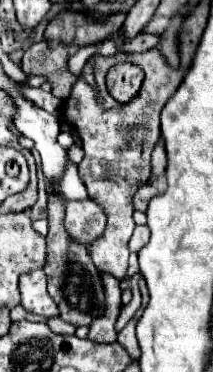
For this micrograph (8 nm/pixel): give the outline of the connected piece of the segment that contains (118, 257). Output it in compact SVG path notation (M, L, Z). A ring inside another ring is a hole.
M158 47L148 49L144 53L116 53L112 57L94 53L88 59L88 63L94 69L94 81L104 101L96 103L94 89L80 75L72 85L70 95L64 99L60 107L60 115L66 123L72 125L72 129L82 139L82 147L86 155L78 165L78 175L88 189L88 197L92 201L98 201L108 217L106 231L98 241L92 243L92 261L98 271L110 273L118 281L122 281L128 271L128 255L130 255L128 241L136 227L132 219L132 211L134 211L132 195L140 185L148 181L150 155L160 139L160 111L168 101L168 97L182 83L184 73L172 67ZM116 63L134 63L144 71L144 81L140 85L140 91L128 103L118 103L106 89L106 73Z

